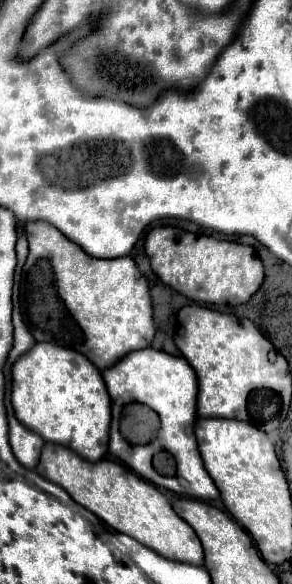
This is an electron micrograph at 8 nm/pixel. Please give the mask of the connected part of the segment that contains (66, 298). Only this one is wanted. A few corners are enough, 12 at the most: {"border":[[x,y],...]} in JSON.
{"border":[[45,221],[25,225],[59,295],[33,295],[35,341],[99,371],[155,335],[131,257],[95,259]]}

